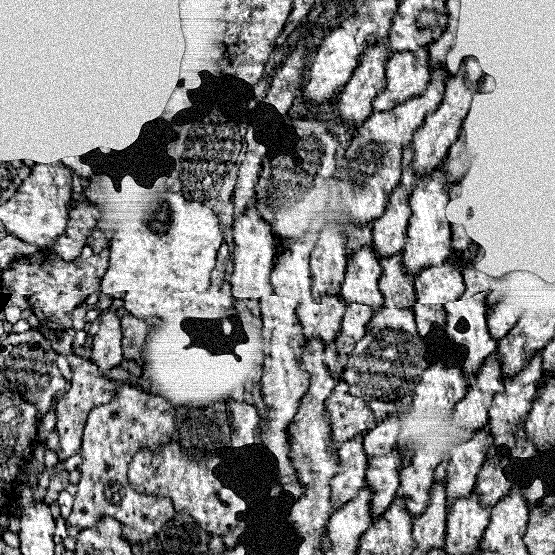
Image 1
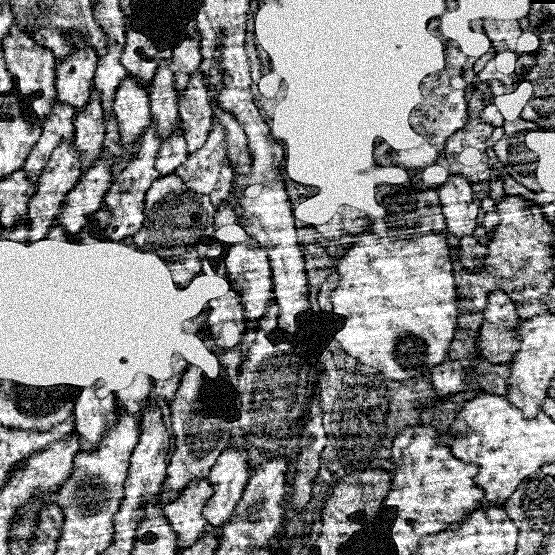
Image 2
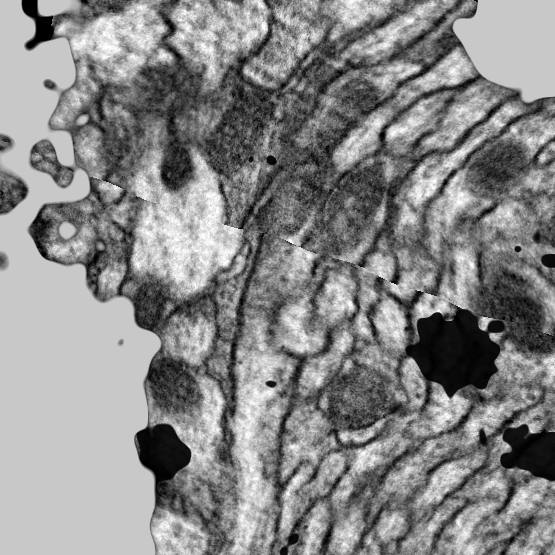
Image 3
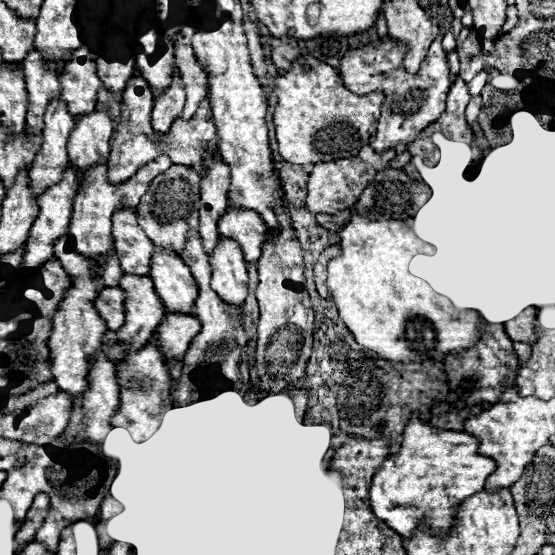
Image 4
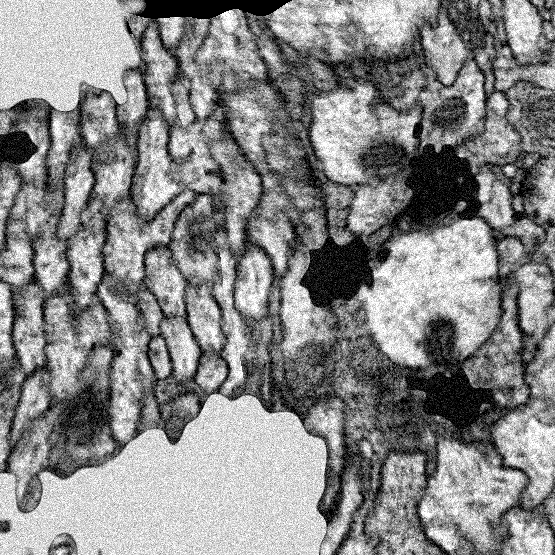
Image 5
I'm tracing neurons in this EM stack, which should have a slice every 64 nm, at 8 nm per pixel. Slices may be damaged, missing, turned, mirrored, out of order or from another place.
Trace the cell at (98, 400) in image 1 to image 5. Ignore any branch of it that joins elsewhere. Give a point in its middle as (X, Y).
(487, 150)

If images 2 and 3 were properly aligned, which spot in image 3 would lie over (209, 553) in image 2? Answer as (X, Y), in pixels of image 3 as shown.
(429, 74)

